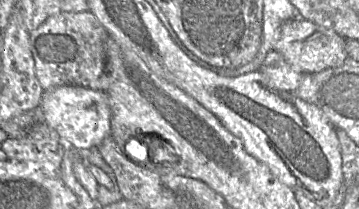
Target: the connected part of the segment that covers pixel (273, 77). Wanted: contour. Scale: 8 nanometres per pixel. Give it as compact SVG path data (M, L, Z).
M276 50L268 52L258 69L268 84L279 92L293 92L302 82L304 74L293 70Z

